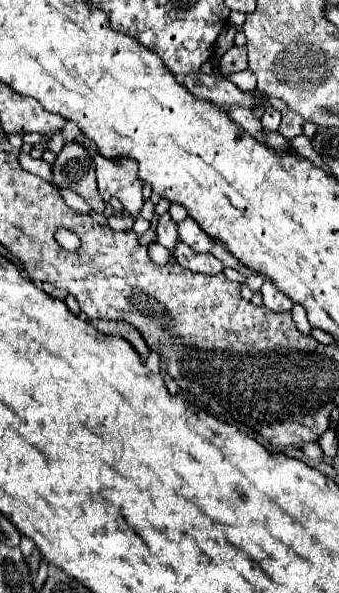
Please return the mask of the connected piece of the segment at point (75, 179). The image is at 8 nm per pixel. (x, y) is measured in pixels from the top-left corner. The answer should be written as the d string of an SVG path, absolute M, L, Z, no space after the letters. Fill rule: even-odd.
M68 142L52 164L52 180L58 188L70 188L80 194L96 212L104 212L104 200L98 194L94 164L88 150L76 142Z

